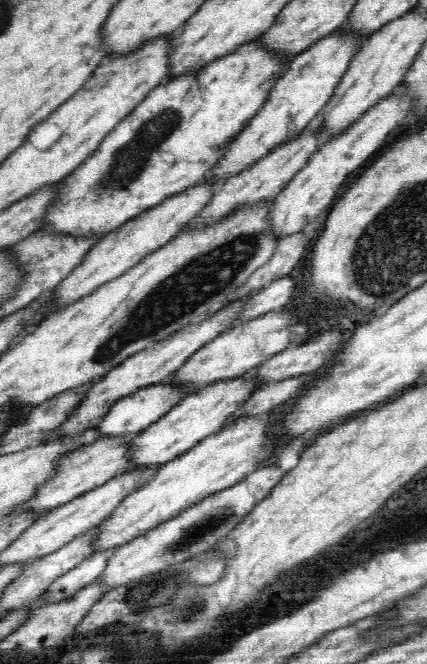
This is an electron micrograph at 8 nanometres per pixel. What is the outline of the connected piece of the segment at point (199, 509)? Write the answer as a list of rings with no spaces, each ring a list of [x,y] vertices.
[[[271,460],[245,476],[238,484],[207,496],[155,529],[118,547],[108,558],[108,566],[98,578],[102,589],[109,591],[134,579],[168,569],[180,561],[191,562],[198,555],[206,554],[216,546],[220,538],[228,535],[237,526],[239,520],[244,518],[258,502],[270,494],[285,473],[276,462]]]

